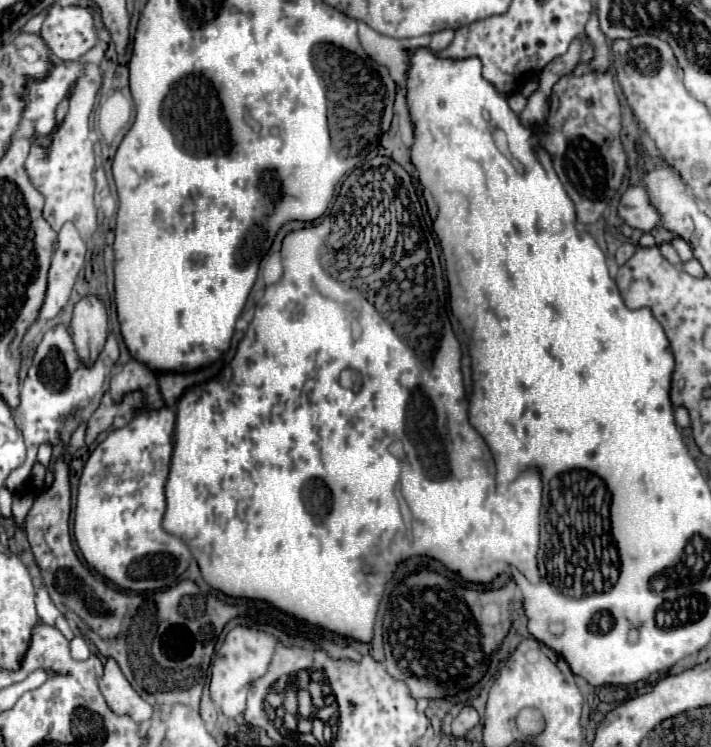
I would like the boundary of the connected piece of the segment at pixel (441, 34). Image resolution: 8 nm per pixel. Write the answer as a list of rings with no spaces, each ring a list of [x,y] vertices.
[[[448,29],[448,31],[438,31],[438,33],[434,33],[434,35],[432,35],[430,45],[428,45],[426,49],[430,49],[430,51],[438,53],[438,51],[446,49],[446,47],[452,43],[452,39],[454,39],[454,31],[452,31],[452,29]]]

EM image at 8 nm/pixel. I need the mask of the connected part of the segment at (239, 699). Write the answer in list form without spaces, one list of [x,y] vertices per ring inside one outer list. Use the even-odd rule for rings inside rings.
[[[238,625],[226,635],[220,651],[216,653],[216,661],[212,665],[212,679],[210,679],[212,701],[222,707],[224,715],[238,717],[244,713],[248,685],[266,673],[274,647],[276,647],[276,637],[256,627]]]

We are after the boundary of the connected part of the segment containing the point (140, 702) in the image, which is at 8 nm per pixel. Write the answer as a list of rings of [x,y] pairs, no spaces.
[[[108,659],[104,665],[104,677],[100,679],[100,691],[116,715],[128,715],[136,723],[144,723],[152,717],[152,705],[146,703],[126,681],[118,663]]]

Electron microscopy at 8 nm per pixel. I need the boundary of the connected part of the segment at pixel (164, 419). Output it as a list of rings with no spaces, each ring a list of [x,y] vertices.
[[[168,407],[136,415],[126,427],[108,433],[108,437],[88,457],[80,477],[74,521],[76,543],[90,567],[124,589],[152,591],[172,587],[178,583],[180,575],[188,569],[190,563],[190,549],[186,543],[162,529],[162,515],[166,509],[164,483],[170,471],[174,421],[174,409]]]

